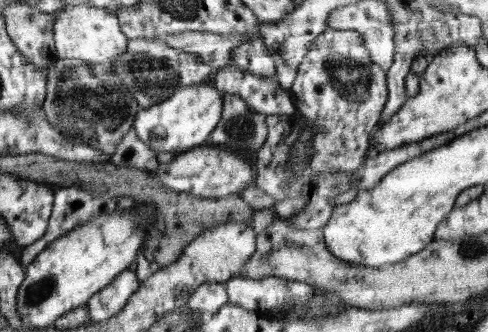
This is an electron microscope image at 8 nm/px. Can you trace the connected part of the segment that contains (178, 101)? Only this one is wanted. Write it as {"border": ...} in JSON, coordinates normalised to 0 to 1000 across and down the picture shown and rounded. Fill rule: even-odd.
{"border":[[[410,250],[369,271],[328,316],[289,328],[270,373],[283,413],[311,452],[371,458],[424,434],[436,395],[457,355],[461,301],[439,253]]]}

